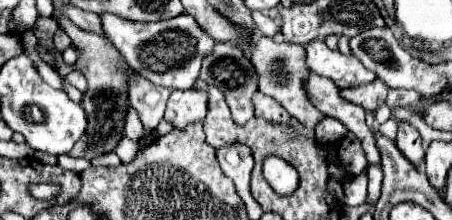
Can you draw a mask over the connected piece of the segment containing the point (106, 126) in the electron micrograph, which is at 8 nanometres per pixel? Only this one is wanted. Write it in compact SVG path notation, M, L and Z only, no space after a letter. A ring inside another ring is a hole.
M61 16L59 26L69 34L69 38L73 40L73 44L81 50L81 56L75 64L75 68L83 70L87 80L89 80L89 90L83 96L83 108L87 112L87 132L85 136L75 144L75 148L71 150L71 154L63 154L57 156L57 166L63 170L75 170L77 174L83 172L85 168L89 168L89 160L105 154L109 150L115 150L121 134L123 134L123 124L125 124L125 110L127 110L127 82L125 82L125 74L119 72L121 68L121 58L119 52L115 50L115 46L103 38L97 36L93 32L85 32L81 28L77 28L71 20L67 20L65 16ZM87 158L87 160L85 160Z

